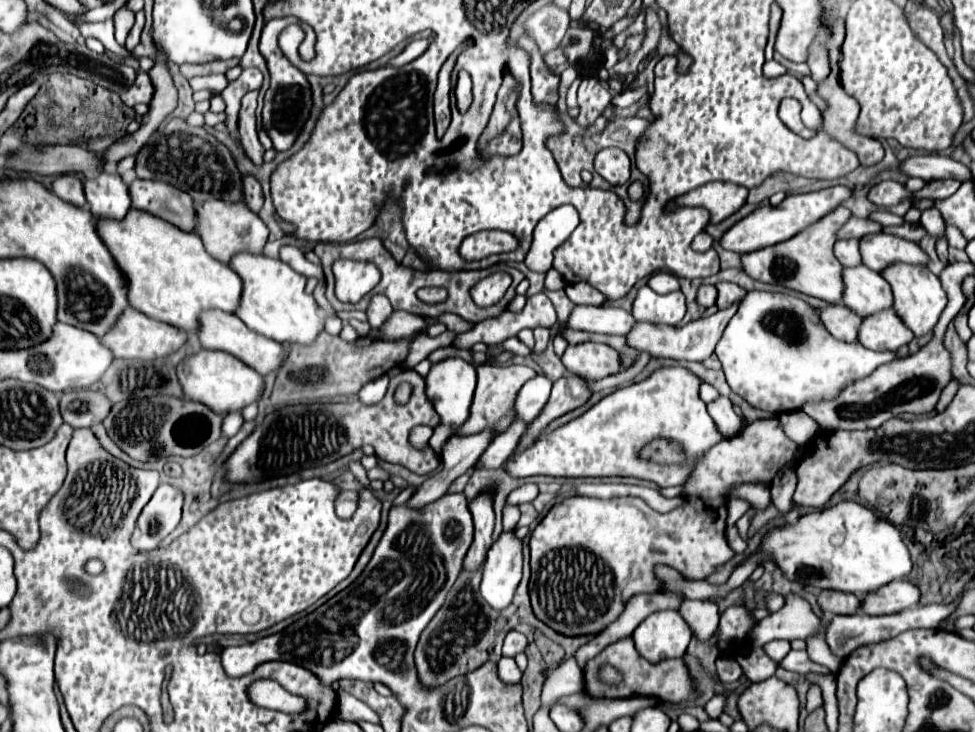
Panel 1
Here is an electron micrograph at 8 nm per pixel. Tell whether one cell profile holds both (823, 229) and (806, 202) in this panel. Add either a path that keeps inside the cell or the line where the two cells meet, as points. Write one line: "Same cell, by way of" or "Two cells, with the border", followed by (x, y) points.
Two cells, with the border (745, 254), (788, 241), (791, 237), (797, 236), (803, 229), (806, 229), (809, 225), (817, 222), (821, 217), (824, 217), (827, 213), (840, 206)

